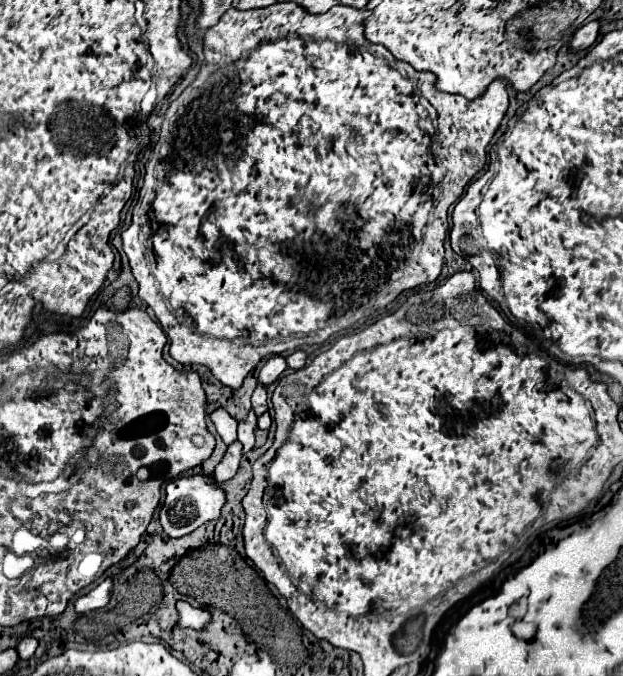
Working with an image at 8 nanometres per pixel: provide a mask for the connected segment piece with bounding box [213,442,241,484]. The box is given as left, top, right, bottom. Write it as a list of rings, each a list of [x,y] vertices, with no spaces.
[[[233,442],[233,444],[227,448],[223,460],[215,466],[215,470],[213,470],[213,480],[219,482],[219,484],[231,480],[231,478],[235,476],[237,468],[239,468],[239,460],[241,460],[241,444],[239,444],[239,442]]]

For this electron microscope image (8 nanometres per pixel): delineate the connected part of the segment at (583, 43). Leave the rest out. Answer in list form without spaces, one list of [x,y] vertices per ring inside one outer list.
[[[593,20],[593,22],[587,22],[585,26],[581,26],[577,32],[575,32],[575,36],[573,36],[573,40],[569,42],[569,52],[579,52],[579,50],[585,50],[585,48],[589,48],[595,40],[597,40],[597,34],[599,34],[599,22],[597,20]]]

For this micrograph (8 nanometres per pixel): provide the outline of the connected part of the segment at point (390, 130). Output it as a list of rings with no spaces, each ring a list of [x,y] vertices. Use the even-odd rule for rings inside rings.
[[[279,2],[267,8],[245,10],[245,12],[227,10],[223,18],[215,26],[207,28],[203,36],[205,62],[201,64],[195,82],[183,90],[183,94],[169,106],[169,110],[163,116],[159,142],[155,144],[155,154],[157,154],[155,198],[151,206],[149,204],[149,207],[146,207],[148,204],[138,202],[133,210],[131,225],[121,233],[123,250],[129,258],[131,272],[139,282],[139,298],[145,300],[147,306],[153,310],[157,322],[161,324],[163,332],[169,338],[171,358],[185,366],[187,364],[207,366],[213,372],[213,376],[229,388],[239,388],[245,376],[259,364],[263,356],[281,354],[285,350],[297,350],[307,342],[309,336],[315,336],[317,332],[321,332],[323,336],[323,330],[327,332],[327,326],[335,328],[333,322],[337,322],[337,326],[349,328],[357,320],[371,316],[377,308],[385,308],[401,292],[437,280],[445,256],[443,240],[445,240],[445,230],[449,226],[447,224],[449,206],[461,198],[465,186],[475,178],[479,170],[483,170],[487,144],[491,142],[493,134],[497,132],[507,112],[509,106],[507,80],[497,78],[475,100],[467,100],[465,96],[445,94],[437,90],[437,122],[433,122],[431,120],[433,86],[437,78],[431,72],[413,70],[409,64],[395,60],[393,54],[389,54],[383,46],[371,44],[363,36],[365,18],[367,18],[367,10],[357,10],[341,4],[333,6],[325,14],[305,12],[295,2]],[[397,68],[407,68],[407,72],[403,74]],[[233,118],[235,118],[235,126],[221,126],[221,122],[233,122]],[[148,252],[153,252],[151,262],[148,262],[148,257],[151,256],[147,254]],[[157,286],[159,286],[159,294],[165,298],[165,304],[159,300]]]

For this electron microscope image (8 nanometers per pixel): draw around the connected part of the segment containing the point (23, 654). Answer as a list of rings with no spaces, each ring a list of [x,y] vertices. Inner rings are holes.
[[[25,636],[25,638],[17,644],[15,650],[17,650],[17,654],[19,654],[21,660],[29,660],[29,658],[35,654],[35,650],[37,650],[37,640],[31,638],[31,636]]]

